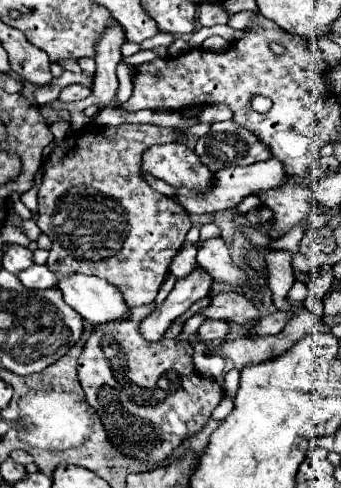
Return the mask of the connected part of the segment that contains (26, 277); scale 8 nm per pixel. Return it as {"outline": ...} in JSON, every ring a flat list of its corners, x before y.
{"outline":[[33,265,21,271,17,277,29,289,51,289,59,283,59,279,51,271,47,271,47,265]]}

